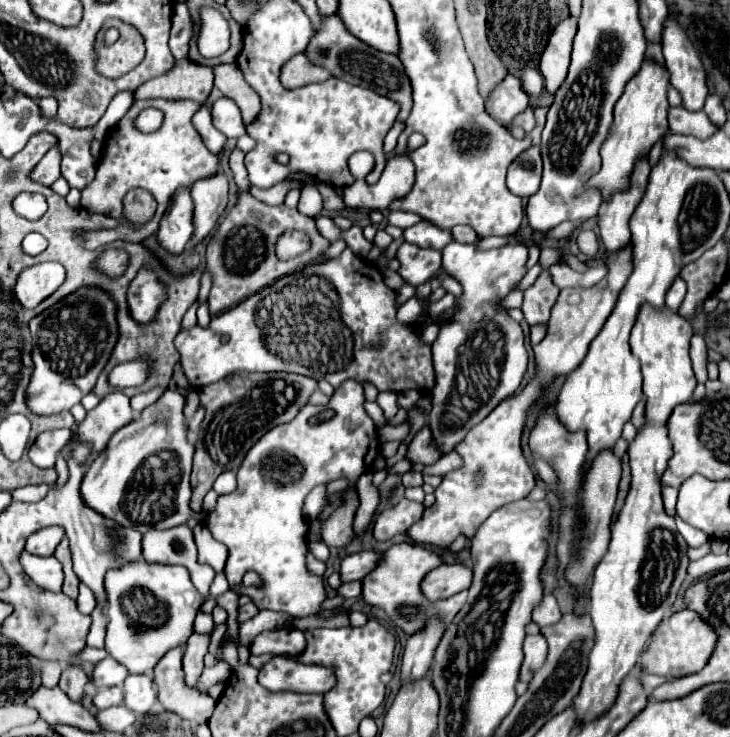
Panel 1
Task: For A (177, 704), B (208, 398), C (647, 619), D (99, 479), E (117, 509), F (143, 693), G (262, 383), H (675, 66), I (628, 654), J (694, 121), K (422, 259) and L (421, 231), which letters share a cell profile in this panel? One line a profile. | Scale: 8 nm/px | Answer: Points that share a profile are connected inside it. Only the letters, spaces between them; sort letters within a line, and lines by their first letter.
A
B G
C I
D E
F
H
J
K
L

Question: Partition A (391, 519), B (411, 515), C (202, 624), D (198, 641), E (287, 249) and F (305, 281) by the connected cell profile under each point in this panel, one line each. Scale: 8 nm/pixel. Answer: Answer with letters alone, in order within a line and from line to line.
A B
C
D
E
F

